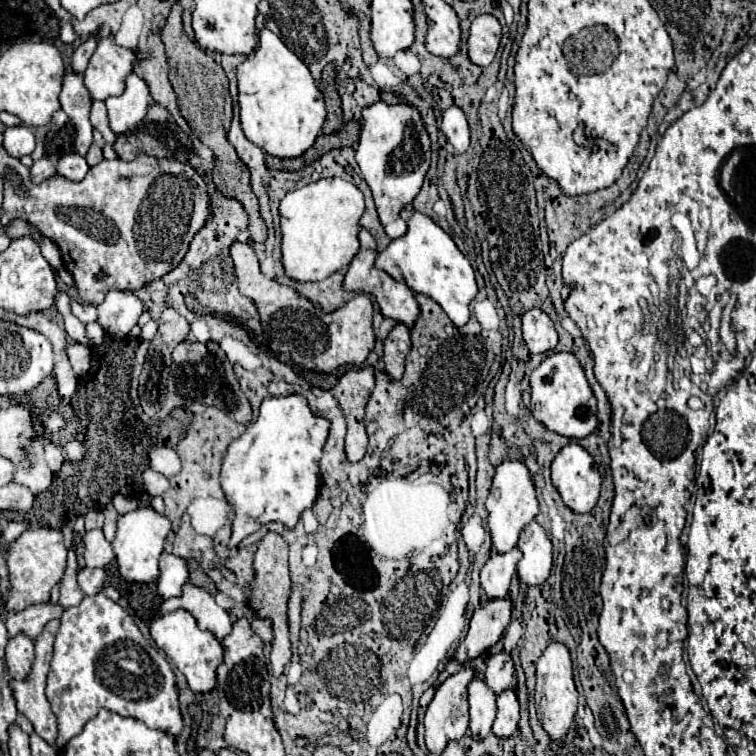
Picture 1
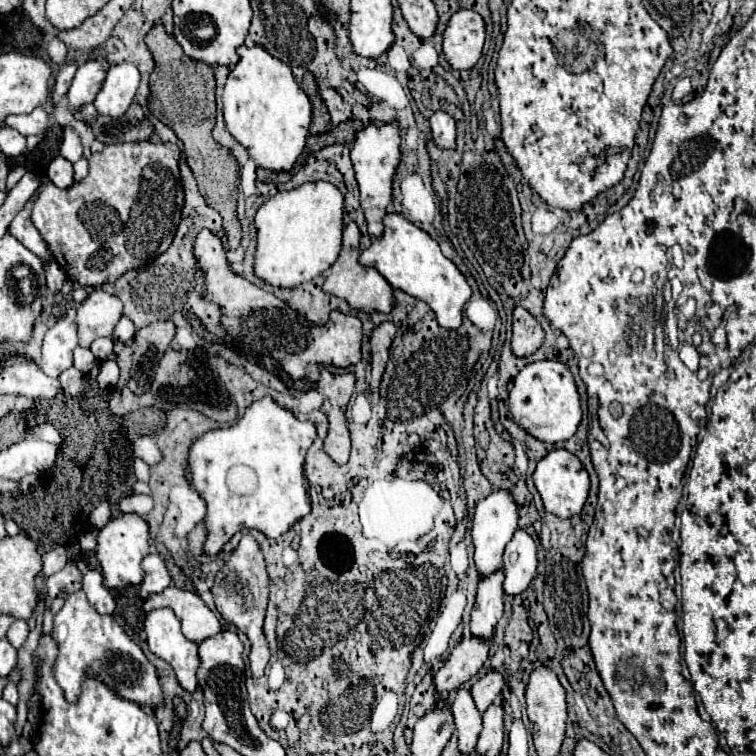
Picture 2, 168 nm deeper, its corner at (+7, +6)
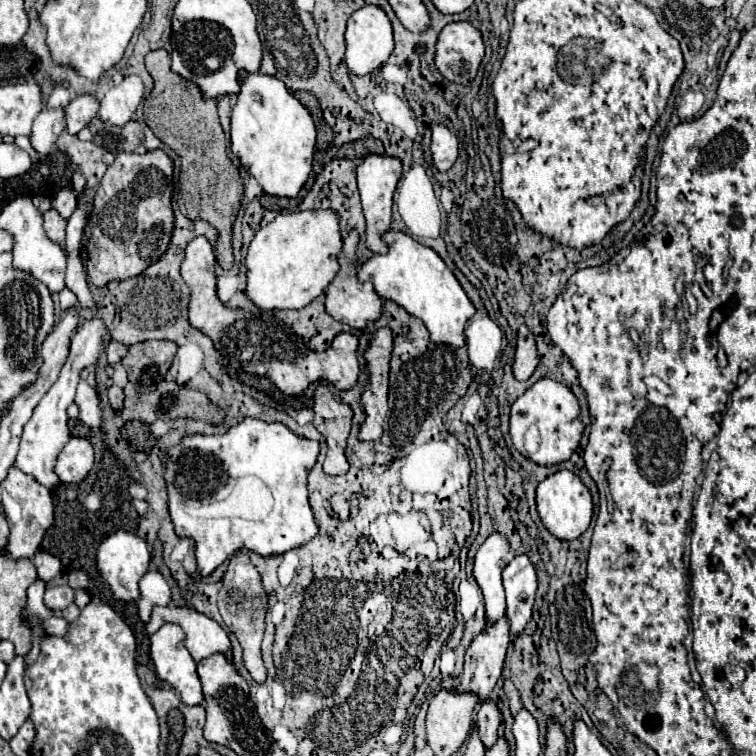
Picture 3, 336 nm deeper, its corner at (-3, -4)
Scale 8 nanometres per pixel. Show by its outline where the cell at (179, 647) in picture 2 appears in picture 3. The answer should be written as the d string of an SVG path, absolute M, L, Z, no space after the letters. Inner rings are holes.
M168 622L150 638L150 656L158 678L170 682L180 692L180 700L184 704L196 706L204 702L204 694L196 674L196 662L188 650L180 646L182 640L184 630Z

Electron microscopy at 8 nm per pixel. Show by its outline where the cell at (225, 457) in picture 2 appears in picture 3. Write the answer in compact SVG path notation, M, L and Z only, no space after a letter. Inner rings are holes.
M246 418L244 422L232 426L226 434L214 434L214 436L194 434L194 436L186 436L178 446L174 446L168 452L168 458L164 462L164 466L166 466L164 478L166 478L166 484L168 484L168 510L170 510L170 518L174 522L174 530L176 530L178 536L186 536L186 538L194 540L194 544L196 544L196 560L198 560L198 574L200 576L212 574L222 562L226 562L234 552L238 552L242 548L248 548L248 550L252 550L252 552L256 552L260 556L276 556L276 554L284 554L288 550L292 550L292 548L298 548L298 546L306 544L308 540L312 540L316 536L318 526L314 522L314 514L312 514L312 508L308 504L308 486L306 486L306 480L308 480L310 468L318 460L318 454L320 454L320 442L318 440L302 438L302 436L294 434L288 426L284 426L280 422L264 422L264 420L258 420L258 418ZM188 454L196 456L196 460L190 464L190 468L188 468Z

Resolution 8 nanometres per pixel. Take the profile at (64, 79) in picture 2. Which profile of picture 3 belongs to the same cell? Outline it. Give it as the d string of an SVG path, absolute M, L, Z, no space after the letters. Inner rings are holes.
M44 108L34 122L30 142L40 156L46 156L54 148L62 130L64 130L64 108Z

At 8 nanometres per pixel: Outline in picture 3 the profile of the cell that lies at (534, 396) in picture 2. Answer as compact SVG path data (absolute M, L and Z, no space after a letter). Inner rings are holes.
M540 378L534 382L510 410L510 436L518 452L536 464L558 464L572 456L578 448L584 432L584 422L580 418L580 404L568 384Z

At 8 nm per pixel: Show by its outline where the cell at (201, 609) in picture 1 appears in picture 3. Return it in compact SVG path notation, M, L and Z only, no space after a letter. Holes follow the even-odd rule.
M154 606L152 618L146 624L148 634L154 634L164 622L180 624L186 632L186 640L182 642L192 658L196 662L208 658L210 654L230 652L230 640L228 634L206 614L200 614L198 610L186 608L186 606Z

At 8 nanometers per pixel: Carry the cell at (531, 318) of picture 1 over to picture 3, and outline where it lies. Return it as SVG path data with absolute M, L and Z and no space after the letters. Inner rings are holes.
M526 324L518 328L518 344L516 344L516 358L514 358L514 378L528 380L540 362L536 350L536 338Z

